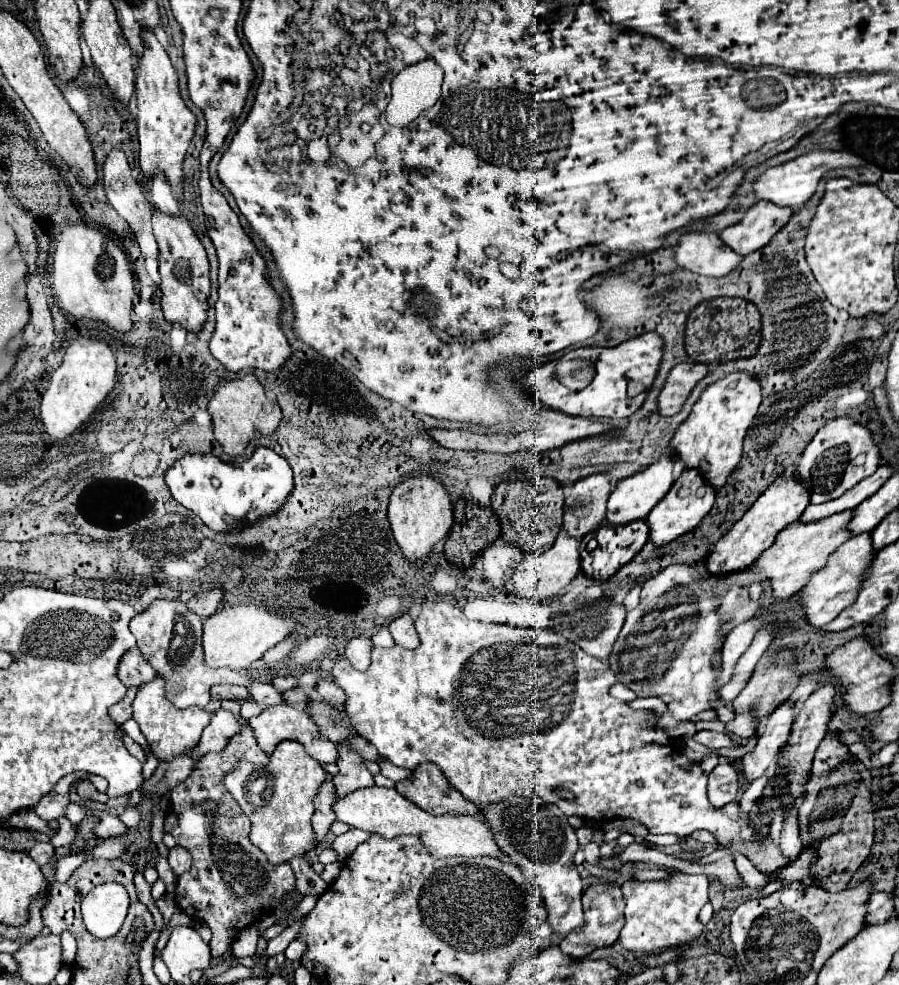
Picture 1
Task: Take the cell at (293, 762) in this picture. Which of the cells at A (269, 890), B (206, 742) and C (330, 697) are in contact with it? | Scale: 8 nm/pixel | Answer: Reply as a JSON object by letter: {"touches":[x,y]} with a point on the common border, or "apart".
{"A":{"touches":[245,813]},"B":"apart","C":"apart"}

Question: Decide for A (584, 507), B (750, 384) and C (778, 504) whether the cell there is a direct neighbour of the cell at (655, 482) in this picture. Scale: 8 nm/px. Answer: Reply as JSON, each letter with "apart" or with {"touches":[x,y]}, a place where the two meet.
{"A":{"touches":[606,505]},"B":{"touches":[672,454]},"C":"apart"}

